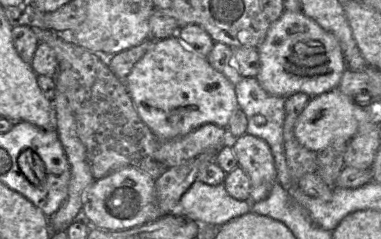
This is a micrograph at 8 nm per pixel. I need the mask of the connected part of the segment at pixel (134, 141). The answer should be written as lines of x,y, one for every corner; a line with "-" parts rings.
32,29
39,42
49,45
55,53
58,62
55,84
59,89
62,86
62,92
67,98
94,180
124,167
135,167
155,181
160,178
169,169
154,158
160,139
140,119
125,85
127,75
156,40
149,37
139,45
110,58
100,58
71,42
69,31

